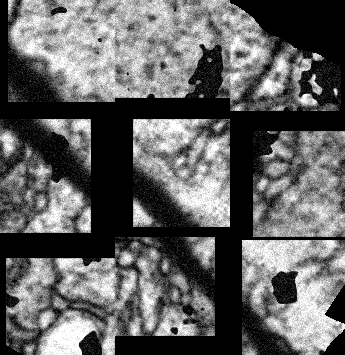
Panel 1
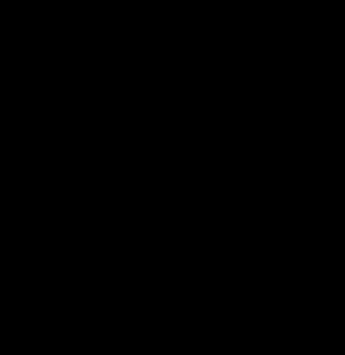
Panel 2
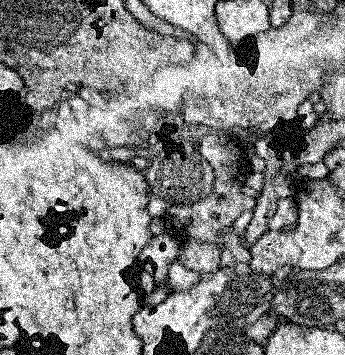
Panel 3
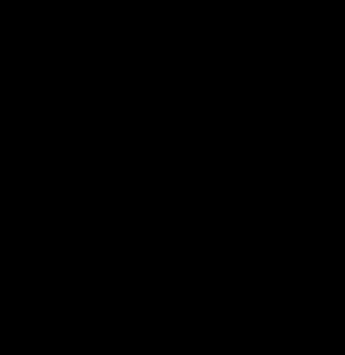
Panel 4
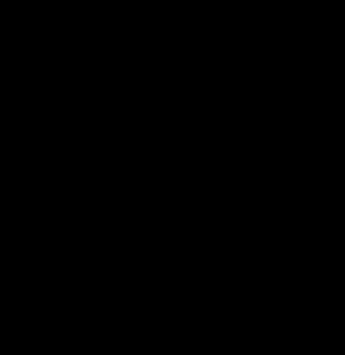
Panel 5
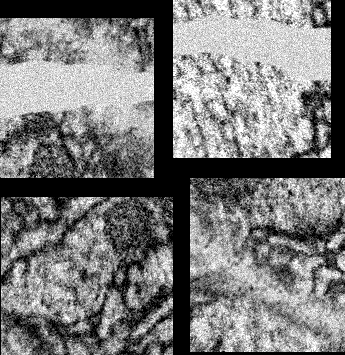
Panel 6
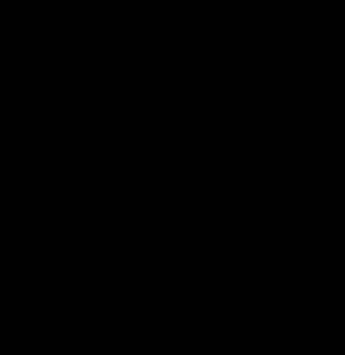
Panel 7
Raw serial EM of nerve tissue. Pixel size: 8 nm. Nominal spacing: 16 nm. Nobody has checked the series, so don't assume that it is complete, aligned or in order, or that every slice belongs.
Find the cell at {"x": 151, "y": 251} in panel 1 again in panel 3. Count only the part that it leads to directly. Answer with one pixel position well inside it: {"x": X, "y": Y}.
{"x": 317, "y": 143}

